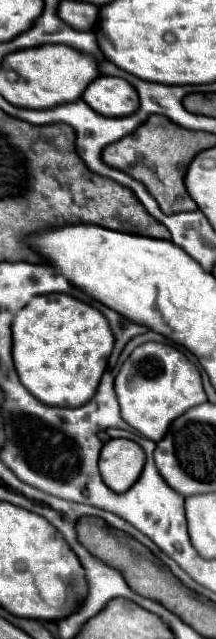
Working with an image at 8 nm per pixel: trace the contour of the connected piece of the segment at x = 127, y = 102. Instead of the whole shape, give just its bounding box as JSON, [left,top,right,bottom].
[82,76,138,118]

